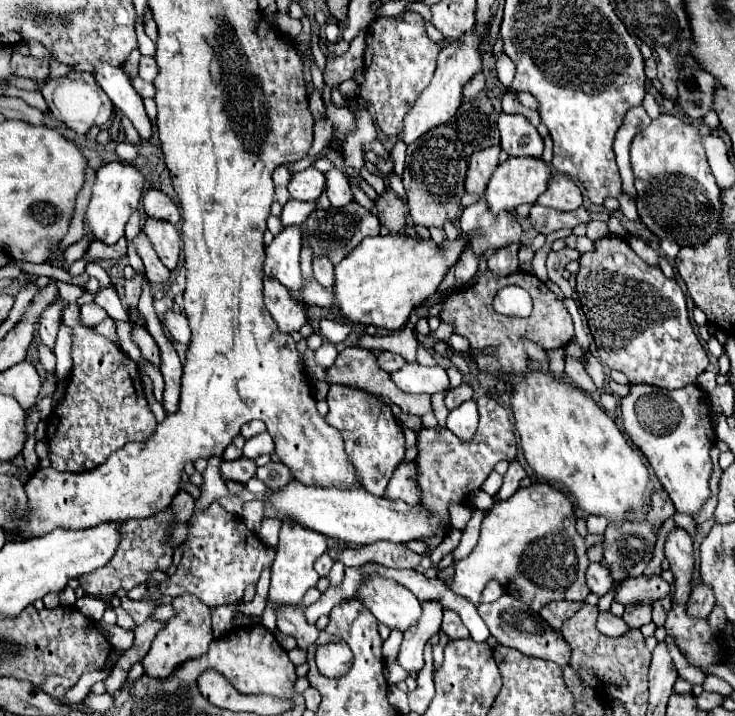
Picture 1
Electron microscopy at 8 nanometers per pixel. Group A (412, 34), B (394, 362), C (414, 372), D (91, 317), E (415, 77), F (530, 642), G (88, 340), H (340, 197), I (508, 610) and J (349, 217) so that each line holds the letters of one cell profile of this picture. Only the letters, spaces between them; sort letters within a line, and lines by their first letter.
A E
B
C
D
F I
G
H
J

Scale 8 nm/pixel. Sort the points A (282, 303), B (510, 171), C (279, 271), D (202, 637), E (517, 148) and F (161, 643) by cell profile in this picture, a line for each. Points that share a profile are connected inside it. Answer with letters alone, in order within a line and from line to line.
A
B
C
D F
E

